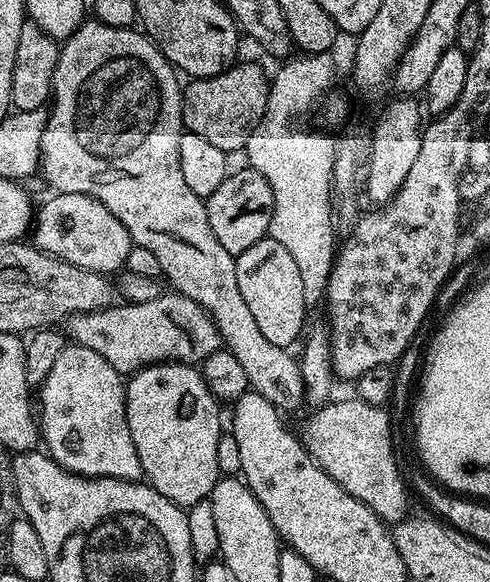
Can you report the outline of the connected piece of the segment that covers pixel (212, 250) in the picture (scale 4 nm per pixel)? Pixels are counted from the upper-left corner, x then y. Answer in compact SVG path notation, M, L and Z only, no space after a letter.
M94 19L84 20L83 24L77 27L73 36L62 42L59 50L59 58L55 68L53 100L49 105L47 125L43 128L43 138L39 148L41 177L44 177L52 185L52 190L55 193L89 195L103 203L105 207L109 207L109 211L113 211L113 215L117 215L117 219L121 219L125 231L129 231L132 245L140 245L149 251L153 251L153 255L159 264L160 274L168 282L171 280L175 284L174 292L199 304L215 321L216 329L222 337L222 344L241 362L241 368L245 371L248 386L265 399L269 399L269 403L273 403L281 411L295 409L299 404L304 404L305 401L298 360L293 356L290 348L277 347L273 343L269 343L269 339L265 339L265 335L261 335L256 321L253 320L252 313L249 312L249 306L245 303L244 297L241 296L241 290L237 287L235 258L229 251L225 251L225 247L221 247L221 243L217 243L217 235L213 235L213 231L209 227L204 198L193 195L193 191L185 184L185 179L181 179L181 135L185 130L183 127L183 89L181 84L179 85L178 79L180 80L175 66L168 63L163 52L156 47L155 42L146 33L135 27L122 29L121 27L102 25L100 21Z

